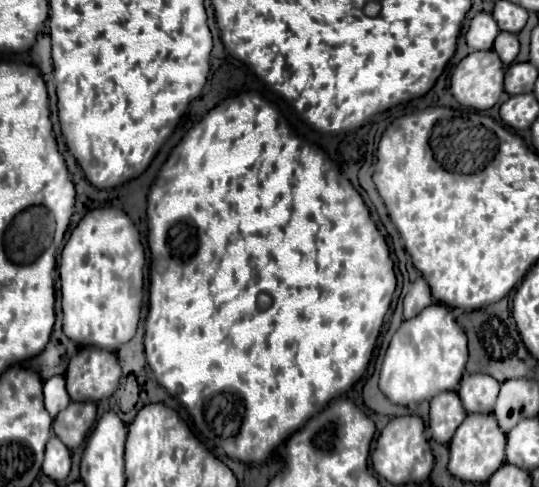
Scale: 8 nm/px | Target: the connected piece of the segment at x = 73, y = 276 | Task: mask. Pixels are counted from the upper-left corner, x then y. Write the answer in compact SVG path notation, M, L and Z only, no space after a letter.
M98 208L88 212L80 224L72 230L60 254L60 282L62 282L62 310L64 310L64 334L82 344L98 346L116 352L126 344L138 326L142 286L144 286L144 248L140 242L140 232L132 220L118 208Z

